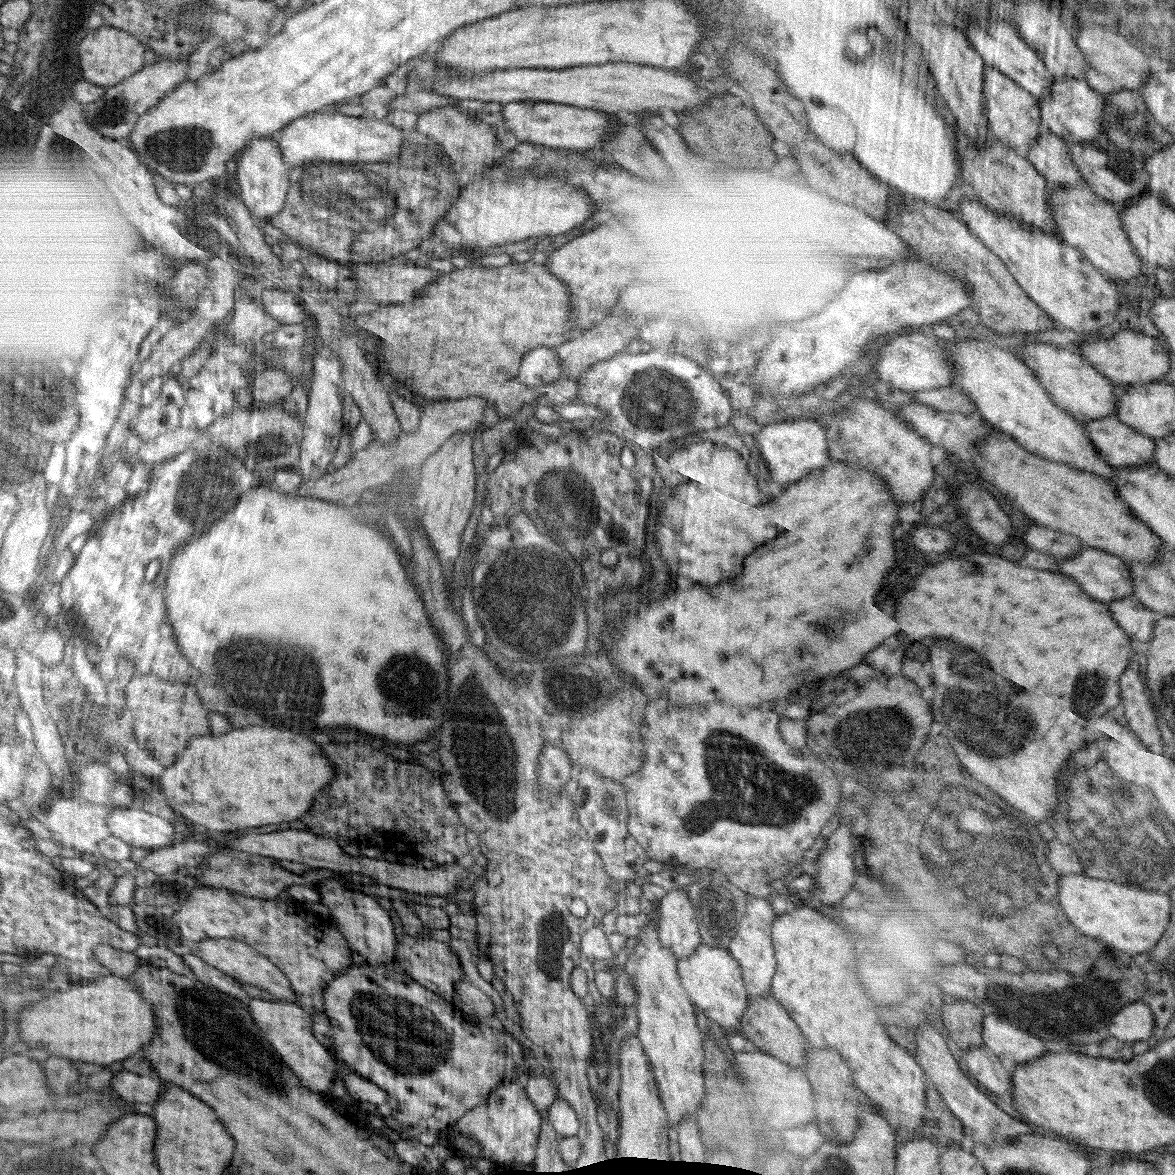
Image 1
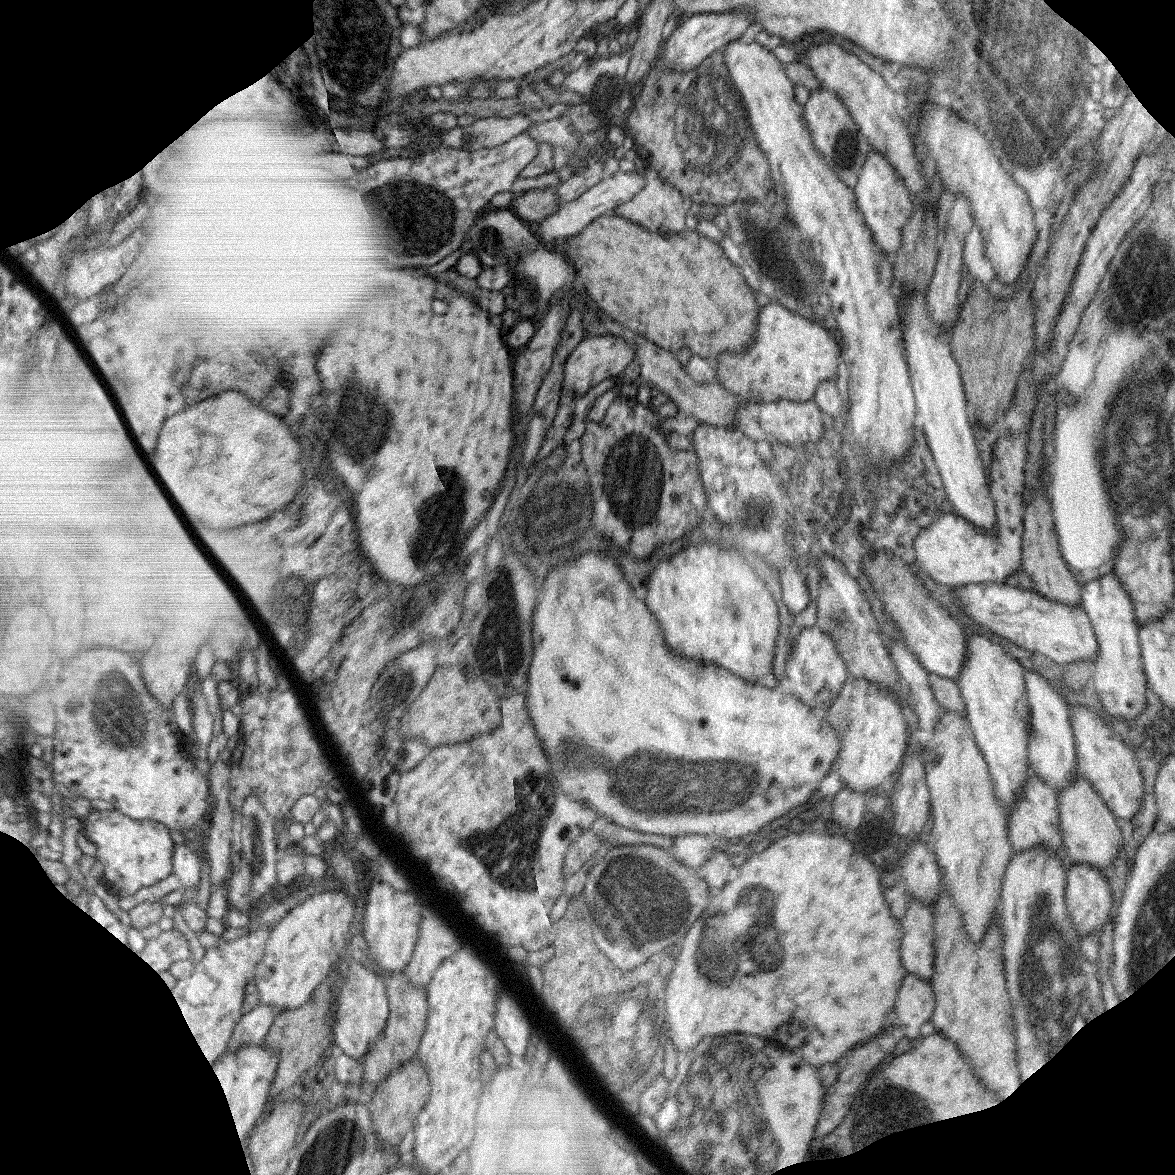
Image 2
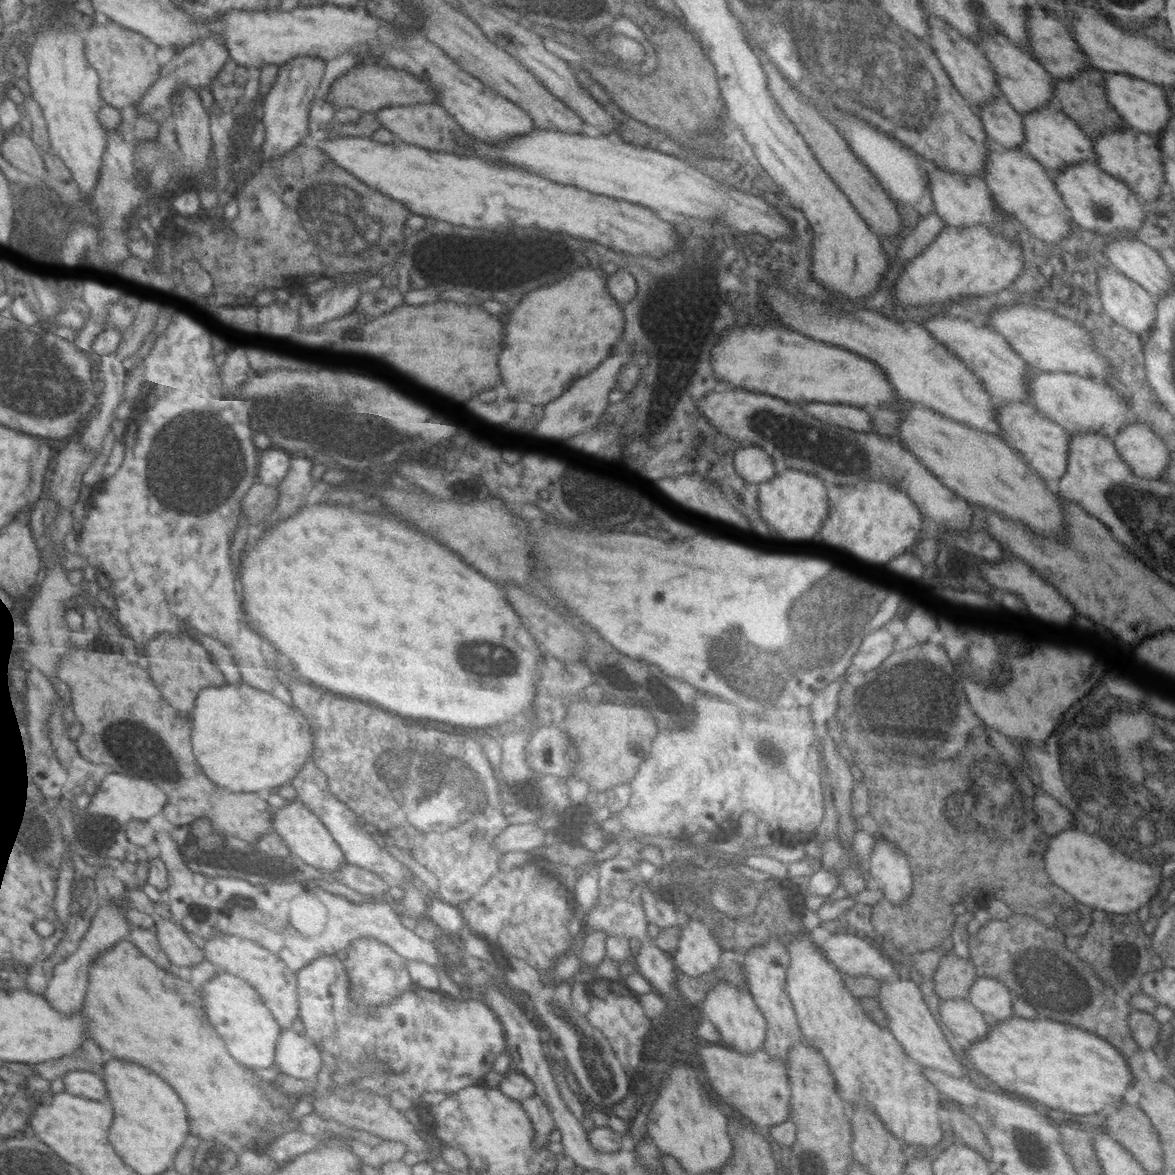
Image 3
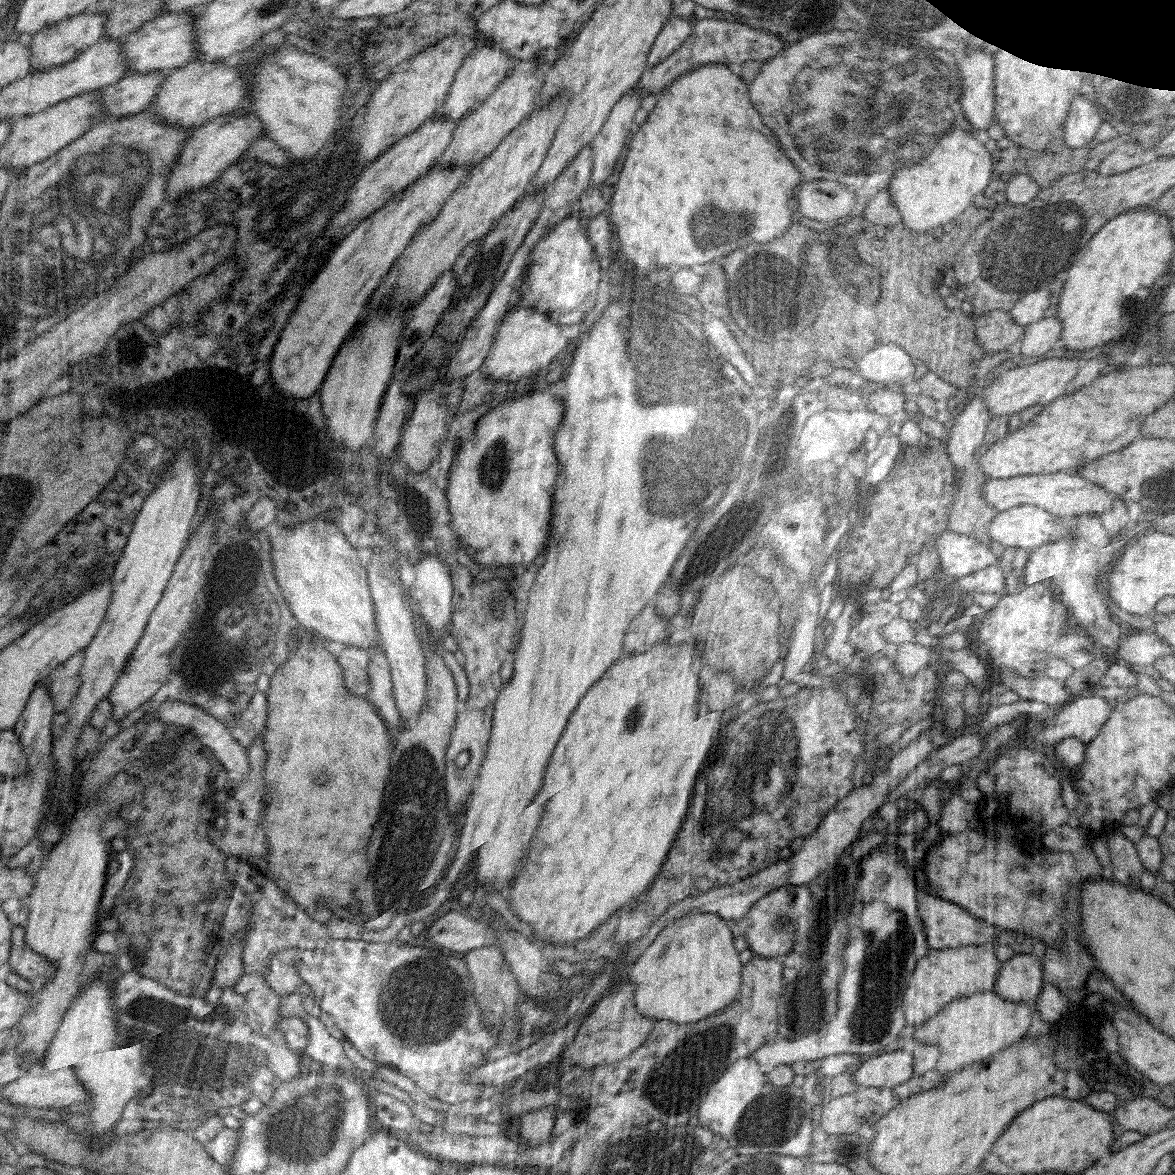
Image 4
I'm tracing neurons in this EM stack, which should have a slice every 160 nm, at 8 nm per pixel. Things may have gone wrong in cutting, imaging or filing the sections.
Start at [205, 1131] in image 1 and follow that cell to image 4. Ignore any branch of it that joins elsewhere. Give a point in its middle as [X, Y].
[1057, 1133]

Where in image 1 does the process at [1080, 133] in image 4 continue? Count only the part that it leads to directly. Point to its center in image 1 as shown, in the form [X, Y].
[1135, 1022]

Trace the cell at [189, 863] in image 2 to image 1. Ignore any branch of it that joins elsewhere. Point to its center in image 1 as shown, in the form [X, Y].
[565, 1121]

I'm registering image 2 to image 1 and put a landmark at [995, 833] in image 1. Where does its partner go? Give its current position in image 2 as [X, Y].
[636, 1050]

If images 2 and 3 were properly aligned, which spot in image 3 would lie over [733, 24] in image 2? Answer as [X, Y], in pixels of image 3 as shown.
[287, 133]

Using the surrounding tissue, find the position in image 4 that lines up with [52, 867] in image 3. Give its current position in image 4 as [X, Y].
[797, 1168]

